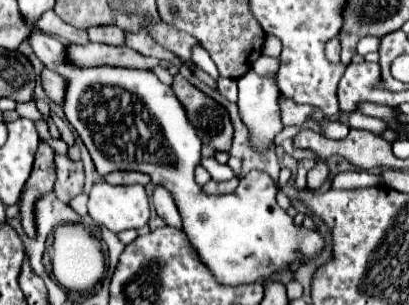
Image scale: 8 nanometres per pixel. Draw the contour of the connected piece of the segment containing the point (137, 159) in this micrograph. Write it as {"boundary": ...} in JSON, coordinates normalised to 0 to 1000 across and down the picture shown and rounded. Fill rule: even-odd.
{"boundary":[[[83,102],[68,134],[78,141],[83,174],[108,207],[112,226],[137,233],[161,259],[161,325],[152,357],[161,390],[191,430],[196,456],[220,495],[220,515],[244,574],[269,561],[342,561],[367,574],[372,600],[401,607],[435,666],[445,705],[445,757],[484,836],[484,856],[513,882],[523,915],[543,934],[601,934],[601,928],[641,928],[645,915],[689,895],[714,862],[748,862],[778,843],[792,816],[792,777],[773,751],[748,751],[719,731],[680,666],[675,666],[675,593],[641,561],[611,561],[587,587],[587,607],[572,633],[557,639],[504,639],[494,613],[474,593],[474,554],[489,534],[494,462],[474,430],[455,357],[425,311],[421,285],[386,266],[372,233],[318,226],[318,220],[181,220],[171,193],[161,193],[161,148],[132,121],[112,121],[98,102]],[[259,285],[279,285],[279,318],[264,311]]]}

